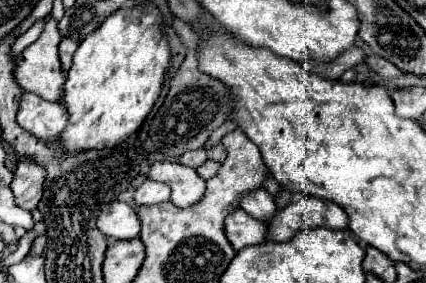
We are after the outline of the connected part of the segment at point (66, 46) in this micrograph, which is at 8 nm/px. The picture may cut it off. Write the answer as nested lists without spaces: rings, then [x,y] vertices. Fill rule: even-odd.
[[[62,38],[62,42],[60,42],[60,62],[62,62],[64,72],[68,72],[68,68],[72,66],[72,56],[74,56],[78,44],[80,44],[80,40],[66,40],[66,38]]]

